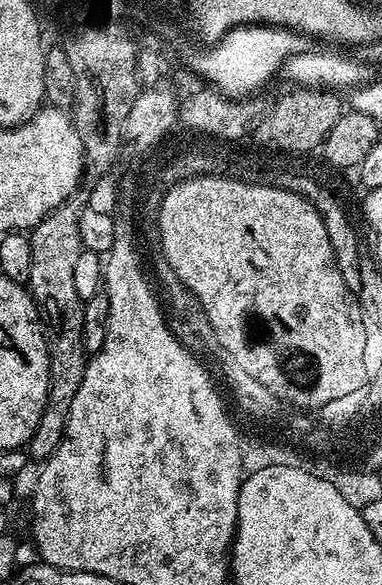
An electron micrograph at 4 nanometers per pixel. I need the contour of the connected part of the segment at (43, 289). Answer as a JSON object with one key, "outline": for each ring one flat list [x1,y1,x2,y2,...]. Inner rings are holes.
{"outline":[[58,209,52,215,46,215,38,227,33,228,29,235,31,241,31,273,27,290,33,296,33,302,37,304,37,313,41,316,41,322,45,328,45,344,49,347,49,400,45,403,45,412,35,429,35,433,29,438,27,455,30,460,44,461,50,459,59,449,59,445,65,436,65,426,71,413,71,405,75,401,75,393,79,393,79,385,83,385,87,354,84,349,84,309,85,303,79,297,75,289,75,265,79,265,79,257,82,253,79,225,77,224,78,212]]}

